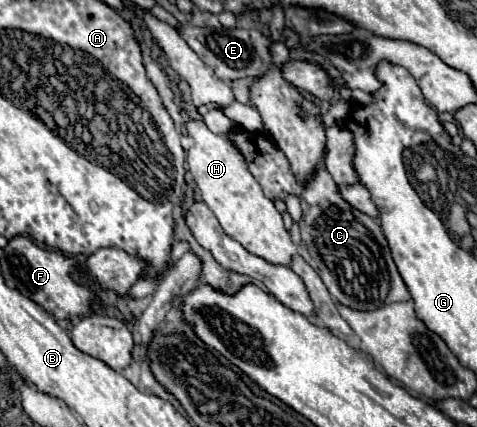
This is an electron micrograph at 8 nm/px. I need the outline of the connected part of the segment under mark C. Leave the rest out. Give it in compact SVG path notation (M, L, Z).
M324 166L318 168L318 172L314 172L312 182L302 192L302 210L304 210L304 216L300 220L302 244L298 246L298 254L320 274L332 298L336 298L340 304L350 306L354 310L376 310L392 302L410 300L410 292L390 256L390 248L380 224L374 218L366 216L364 212L358 212L356 208L352 208L340 196L336 182L332 180L332 176L326 172Z

